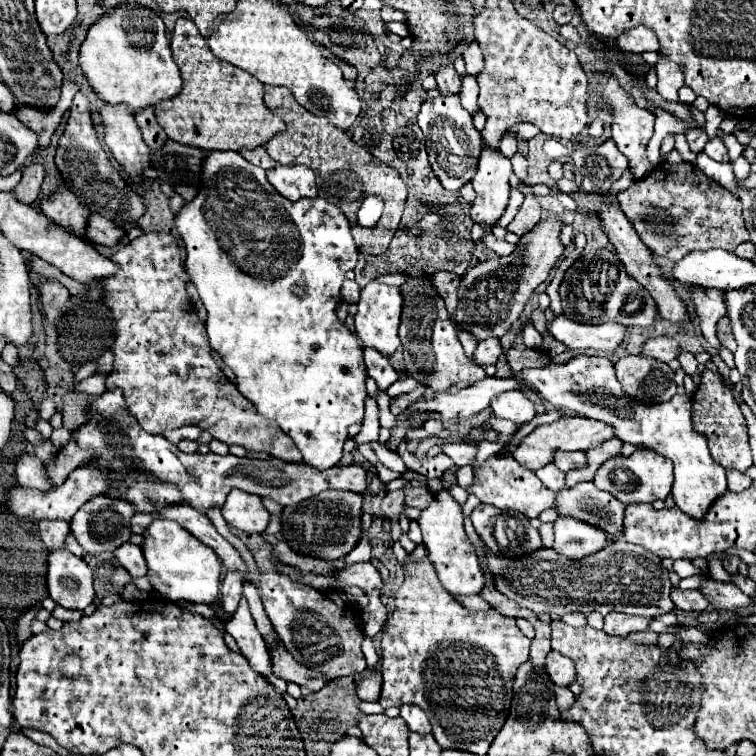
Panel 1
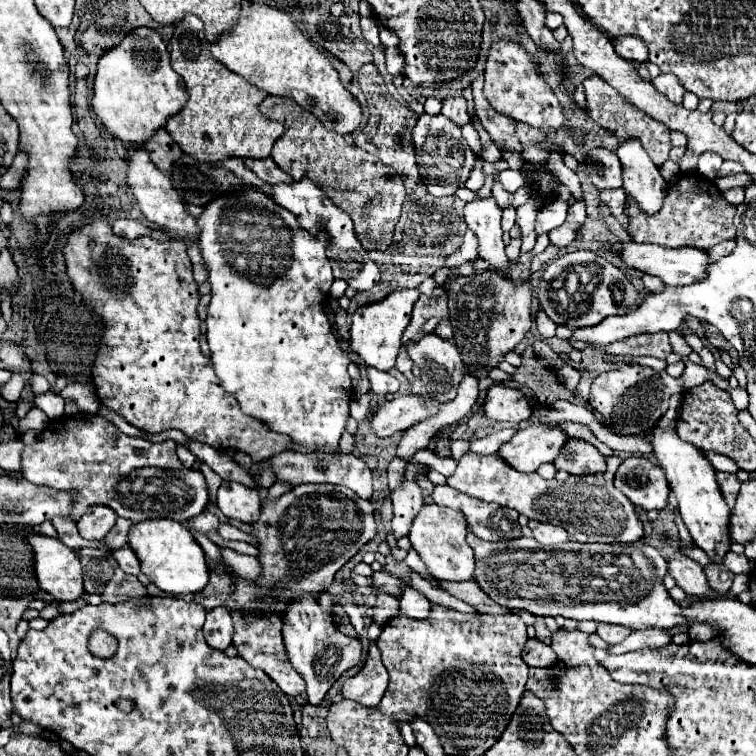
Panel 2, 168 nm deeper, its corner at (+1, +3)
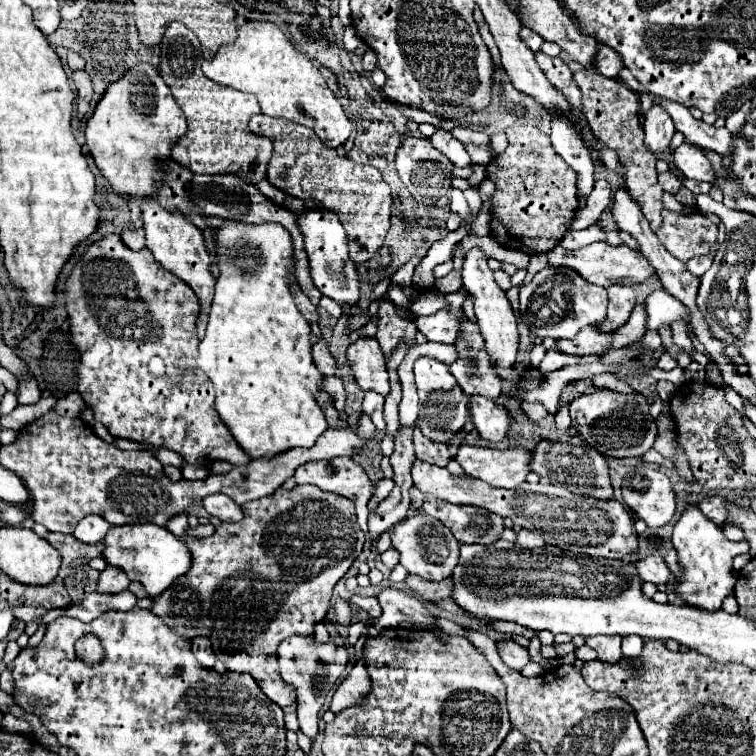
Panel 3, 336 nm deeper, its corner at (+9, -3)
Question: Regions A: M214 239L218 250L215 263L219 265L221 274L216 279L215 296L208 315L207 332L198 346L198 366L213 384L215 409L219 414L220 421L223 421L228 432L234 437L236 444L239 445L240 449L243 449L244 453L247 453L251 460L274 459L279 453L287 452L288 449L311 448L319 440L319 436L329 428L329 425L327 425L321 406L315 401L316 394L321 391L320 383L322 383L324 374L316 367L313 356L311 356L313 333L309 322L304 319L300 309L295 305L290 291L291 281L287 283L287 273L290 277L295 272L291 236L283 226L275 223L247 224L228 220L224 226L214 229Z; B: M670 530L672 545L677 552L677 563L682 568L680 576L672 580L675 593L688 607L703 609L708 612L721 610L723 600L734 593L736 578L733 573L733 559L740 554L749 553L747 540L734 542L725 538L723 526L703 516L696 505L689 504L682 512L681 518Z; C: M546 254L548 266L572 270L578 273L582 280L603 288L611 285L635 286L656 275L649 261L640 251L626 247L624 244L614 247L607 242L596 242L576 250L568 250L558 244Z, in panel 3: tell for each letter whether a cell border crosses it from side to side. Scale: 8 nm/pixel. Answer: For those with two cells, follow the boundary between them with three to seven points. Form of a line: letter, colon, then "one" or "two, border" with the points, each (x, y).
A: one
B: one
C: one

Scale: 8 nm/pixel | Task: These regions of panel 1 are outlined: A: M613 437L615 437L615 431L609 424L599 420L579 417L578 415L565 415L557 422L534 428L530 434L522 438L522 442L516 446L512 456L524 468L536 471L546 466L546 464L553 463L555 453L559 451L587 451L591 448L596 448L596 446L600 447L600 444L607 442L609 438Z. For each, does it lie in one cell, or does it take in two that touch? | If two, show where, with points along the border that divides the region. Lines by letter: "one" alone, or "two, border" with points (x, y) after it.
A: one

